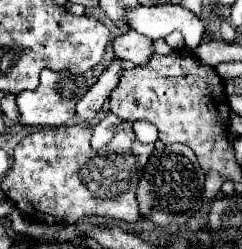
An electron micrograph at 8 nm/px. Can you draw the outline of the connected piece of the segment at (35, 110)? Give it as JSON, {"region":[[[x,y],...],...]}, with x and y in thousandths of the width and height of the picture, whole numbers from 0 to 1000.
{"region":[[[182,277],[165,293],[165,341],[149,365],[91,365],[66,390],[83,430],[83,494],[91,502],[149,502],[149,510],[248,510],[306,470],[314,414],[355,373],[355,317],[339,301],[306,301],[289,285],[207,285]]]}

